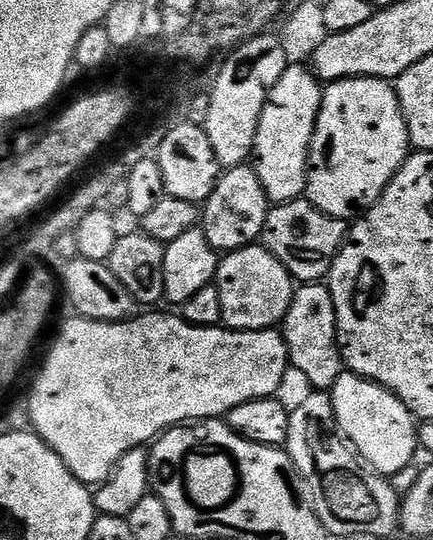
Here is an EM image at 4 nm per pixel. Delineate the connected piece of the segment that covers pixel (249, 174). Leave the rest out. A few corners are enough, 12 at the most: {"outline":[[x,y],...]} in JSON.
{"outline":[[252,164],[225,169],[203,202],[221,255],[258,244],[270,208]]}

